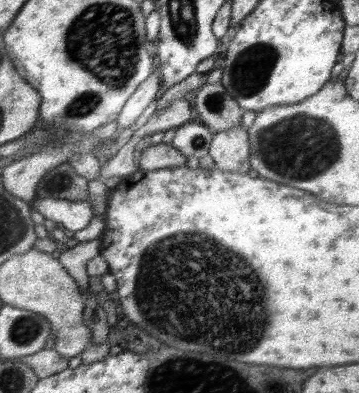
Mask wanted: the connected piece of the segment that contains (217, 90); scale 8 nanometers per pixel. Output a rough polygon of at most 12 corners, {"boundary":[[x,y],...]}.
{"boundary":[[222,83],[200,86],[198,120],[214,133],[242,125],[244,110]]}

